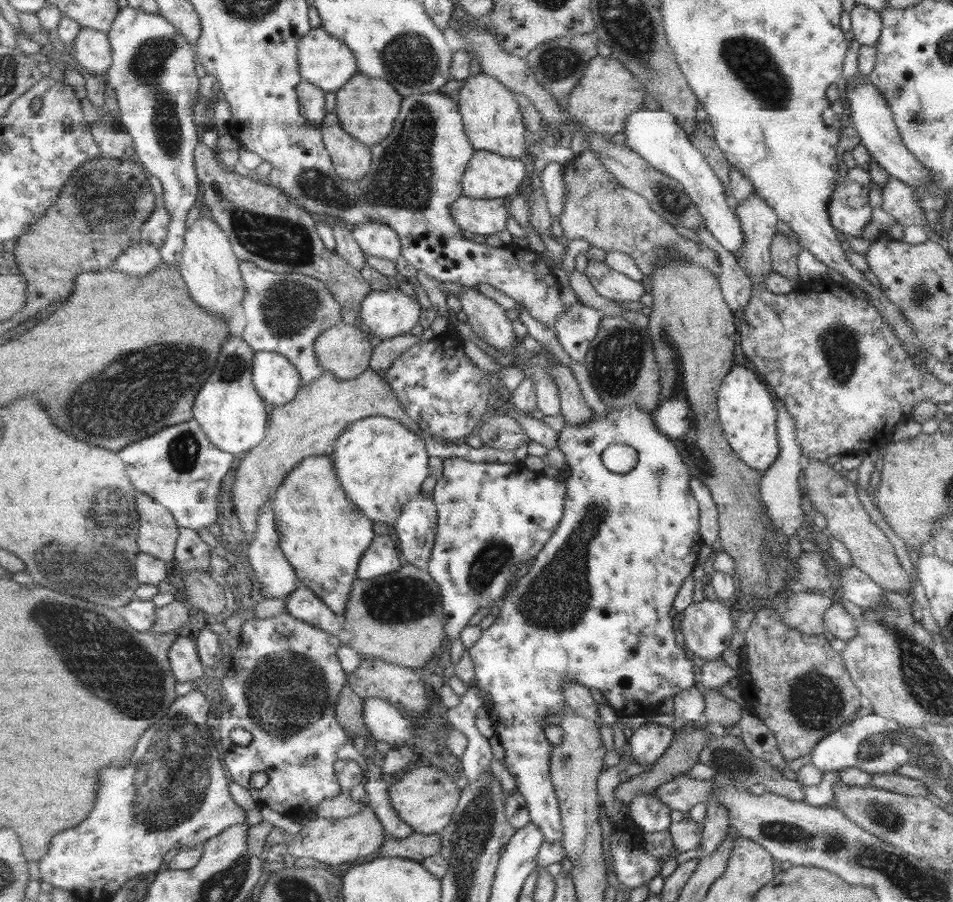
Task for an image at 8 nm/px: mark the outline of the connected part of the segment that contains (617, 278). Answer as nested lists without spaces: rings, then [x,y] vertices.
[[[591,261],[585,274],[597,292],[614,301],[637,302],[645,296],[645,285],[611,268],[605,261]]]

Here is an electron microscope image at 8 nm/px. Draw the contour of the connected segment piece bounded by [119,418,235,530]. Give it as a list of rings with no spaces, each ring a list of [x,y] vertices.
[[[198,420],[175,424],[147,440],[138,440],[122,448],[119,454],[126,464],[132,483],[145,494],[169,508],[183,528],[201,530],[217,524],[221,482],[231,470],[235,455],[217,448]]]

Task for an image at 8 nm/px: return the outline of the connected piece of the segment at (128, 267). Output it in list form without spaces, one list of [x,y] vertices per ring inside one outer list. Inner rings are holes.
[[[137,242],[119,255],[115,269],[135,278],[151,274],[163,263],[160,250],[157,250],[155,246]]]

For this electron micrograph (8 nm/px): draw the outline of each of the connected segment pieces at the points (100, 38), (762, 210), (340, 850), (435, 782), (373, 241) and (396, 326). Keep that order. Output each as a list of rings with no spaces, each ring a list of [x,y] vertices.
[[[83,27],[73,46],[76,60],[90,74],[105,76],[114,63],[114,48],[108,32]]]
[[[755,192],[744,198],[734,211],[742,227],[742,247],[735,253],[735,260],[751,283],[763,285],[764,276],[771,271],[769,248],[778,218]]]
[[[364,803],[364,809],[355,816],[340,819],[316,817],[307,823],[302,819],[300,823],[304,824],[301,830],[287,844],[287,859],[304,856],[327,865],[339,866],[344,862],[353,862],[369,854],[379,853],[386,841],[386,828],[368,803]]]
[[[427,765],[405,773],[399,781],[392,781],[390,783],[390,797],[393,808],[417,833],[441,834],[447,825],[452,823],[462,793],[445,770]]]
[[[381,221],[358,224],[352,228],[354,238],[365,255],[395,261],[402,256],[402,245],[397,231]]]
[[[398,288],[372,290],[361,308],[360,325],[381,340],[409,334],[423,312],[419,302]]]

